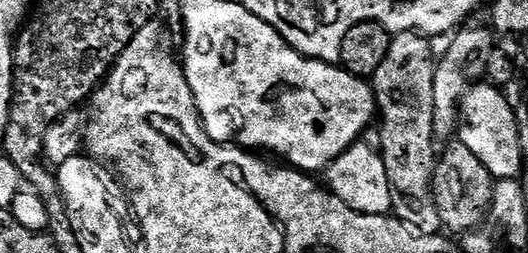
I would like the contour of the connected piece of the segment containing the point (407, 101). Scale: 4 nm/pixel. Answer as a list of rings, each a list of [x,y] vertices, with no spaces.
[[[402,30],[392,34],[390,52],[382,59],[378,72],[370,79],[373,94],[378,107],[378,135],[381,138],[380,156],[385,162],[386,177],[389,180],[391,213],[401,218],[410,228],[418,228],[420,234],[439,234],[442,223],[438,216],[438,204],[432,191],[432,171],[438,161],[438,142],[433,137],[434,130],[434,82],[438,63],[437,55],[432,55],[432,46],[427,37],[414,30]]]

